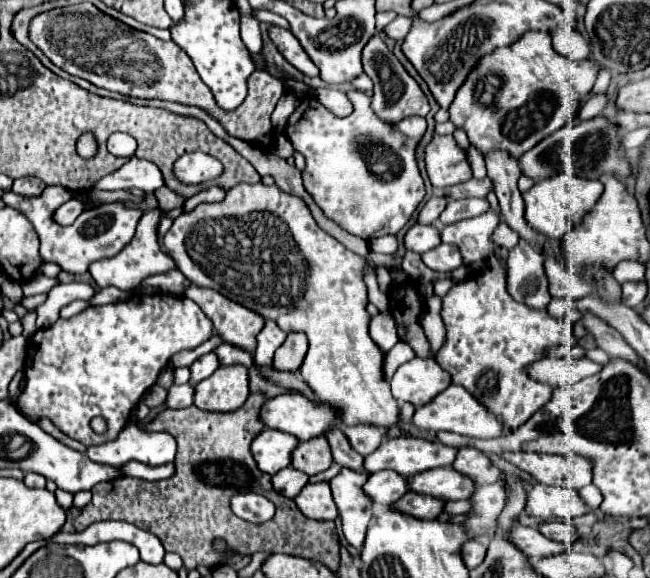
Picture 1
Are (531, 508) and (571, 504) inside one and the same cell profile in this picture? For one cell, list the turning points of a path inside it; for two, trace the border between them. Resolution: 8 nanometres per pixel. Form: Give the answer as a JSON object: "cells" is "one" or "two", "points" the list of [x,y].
{"cells":"one","points":[[551,503]]}

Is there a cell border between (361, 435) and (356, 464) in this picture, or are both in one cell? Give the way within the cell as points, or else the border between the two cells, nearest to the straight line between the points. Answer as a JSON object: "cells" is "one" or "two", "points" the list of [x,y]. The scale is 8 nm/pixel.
{"cells":"two","points":[[339,425],[340,430],[350,441],[350,446],[364,457]]}

